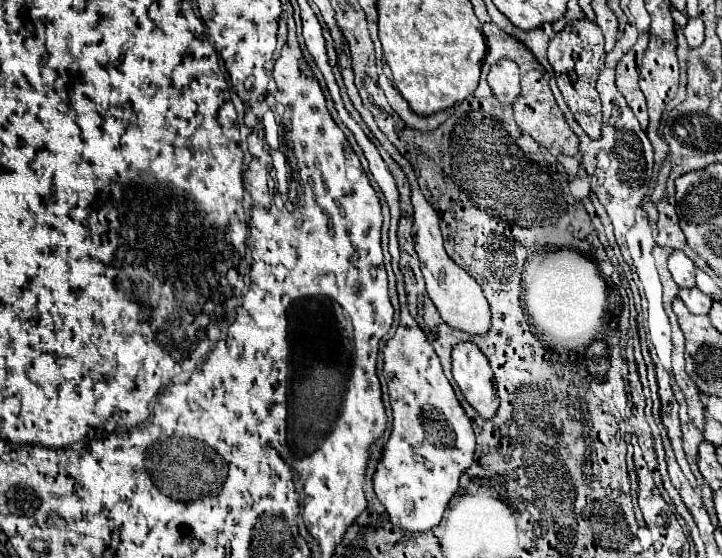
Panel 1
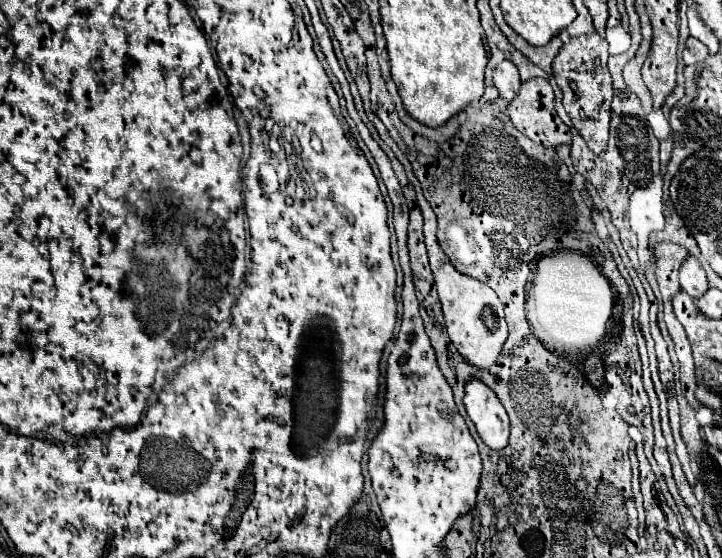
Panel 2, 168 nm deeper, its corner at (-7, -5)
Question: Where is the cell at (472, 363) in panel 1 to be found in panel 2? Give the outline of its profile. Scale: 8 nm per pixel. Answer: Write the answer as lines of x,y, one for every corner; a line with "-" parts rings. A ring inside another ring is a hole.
473,379
465,385
465,409
481,441
491,449
505,449
509,443
509,417
485,383

